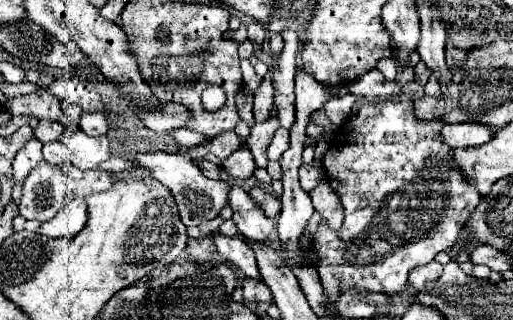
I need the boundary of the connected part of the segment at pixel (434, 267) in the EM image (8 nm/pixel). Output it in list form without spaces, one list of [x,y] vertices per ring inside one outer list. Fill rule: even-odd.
[[[431,261],[431,263],[427,263],[427,265],[421,265],[421,267],[411,269],[409,283],[411,283],[411,287],[413,287],[415,291],[423,291],[429,281],[435,281],[435,279],[441,275],[441,271],[443,271],[441,263]]]

